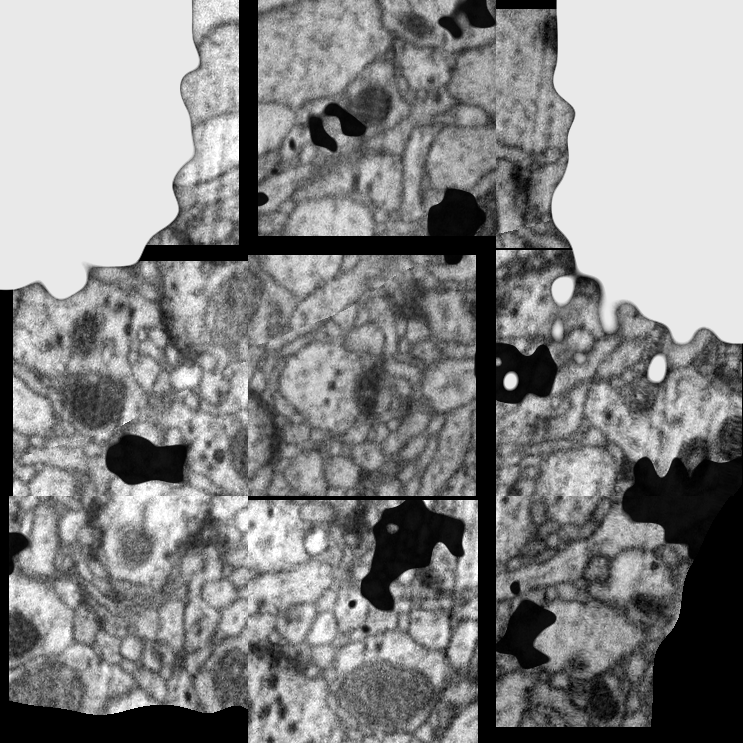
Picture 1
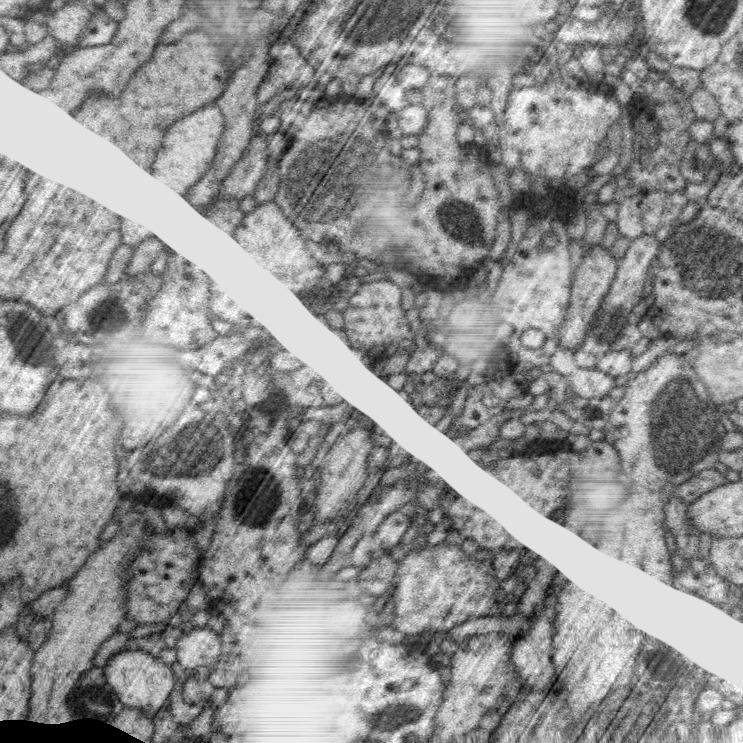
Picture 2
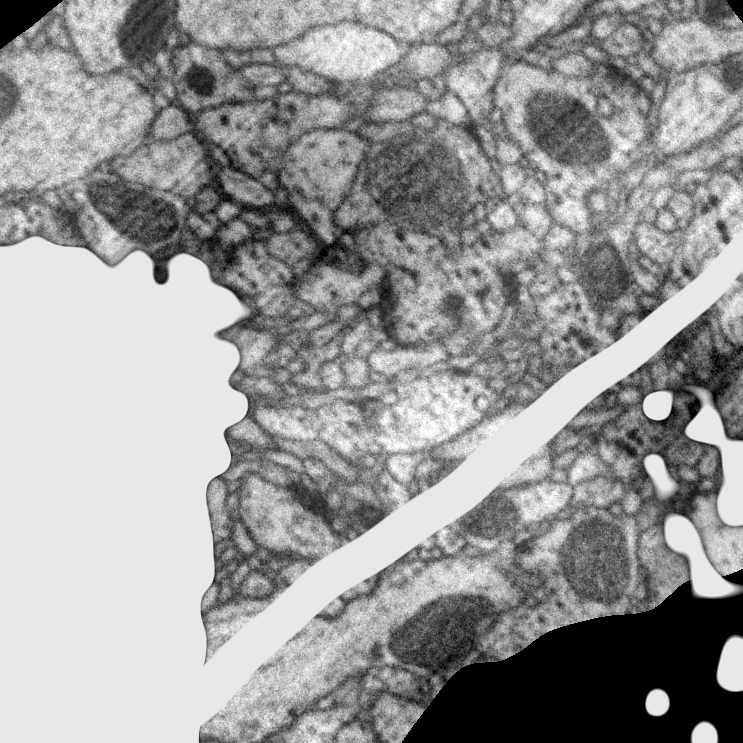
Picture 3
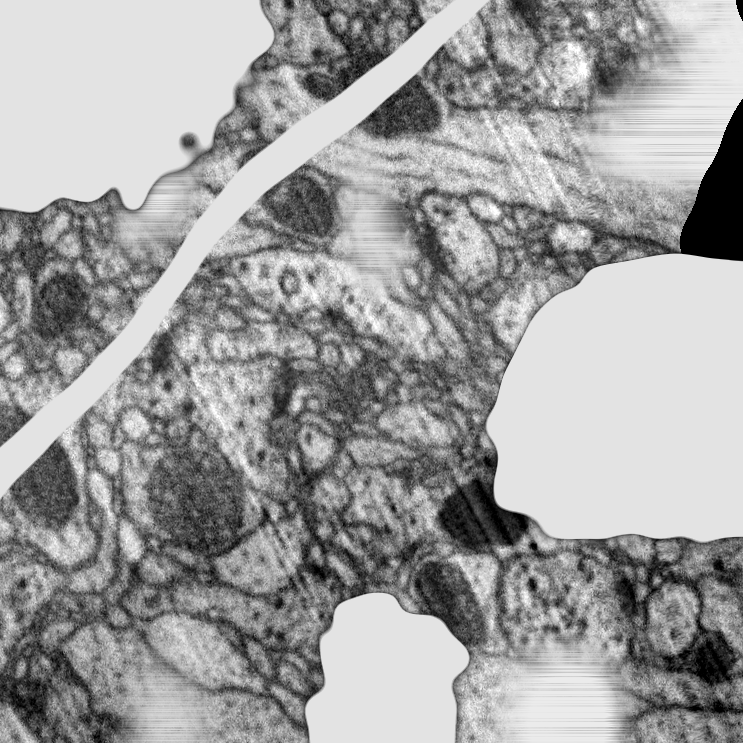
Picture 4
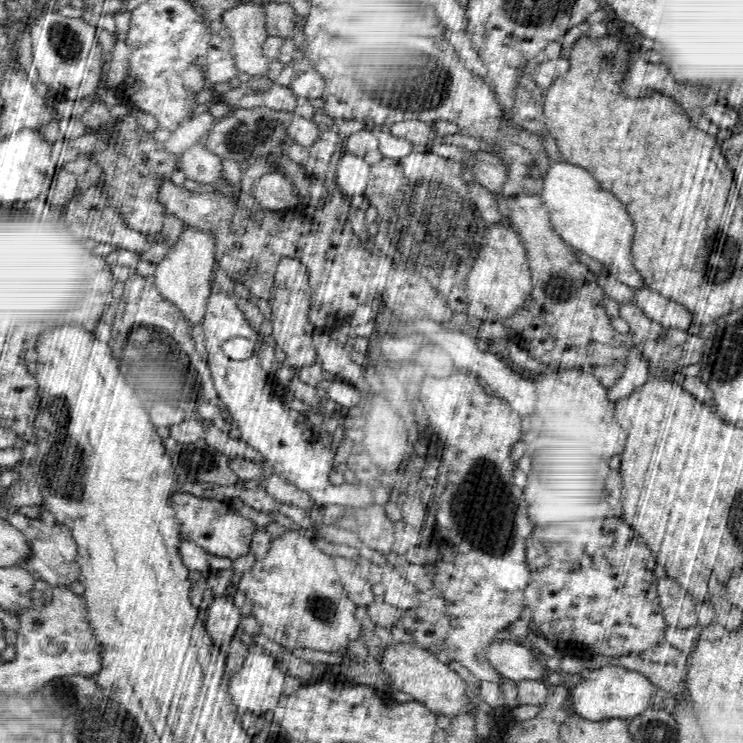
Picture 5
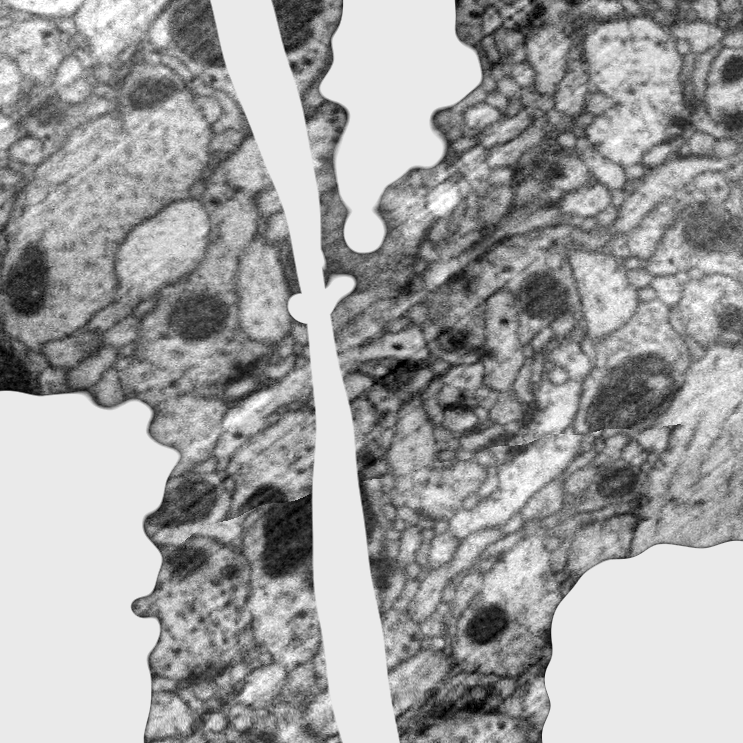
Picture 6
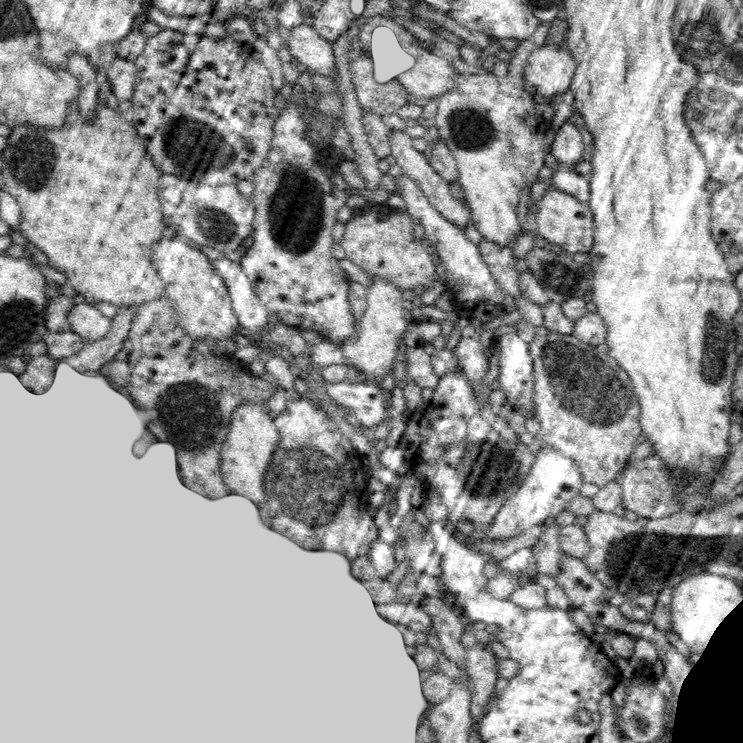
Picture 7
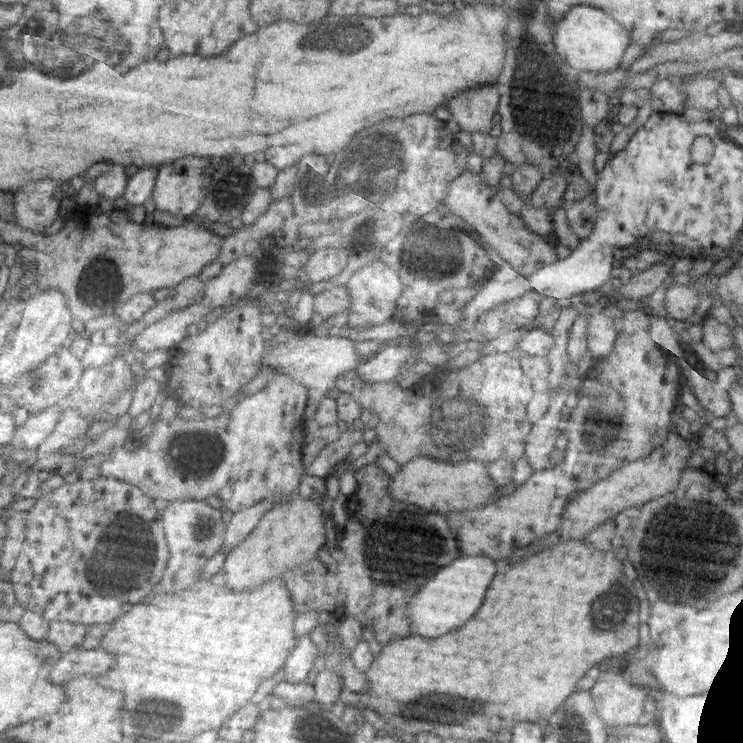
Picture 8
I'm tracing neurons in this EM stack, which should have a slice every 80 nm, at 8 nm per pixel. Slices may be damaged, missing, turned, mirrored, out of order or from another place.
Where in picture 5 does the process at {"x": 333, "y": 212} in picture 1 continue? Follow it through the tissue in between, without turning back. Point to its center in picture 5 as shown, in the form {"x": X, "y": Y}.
{"x": 498, "y": 284}

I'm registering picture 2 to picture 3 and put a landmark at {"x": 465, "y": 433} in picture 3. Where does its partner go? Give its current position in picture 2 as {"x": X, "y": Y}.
{"x": 568, "y": 289}

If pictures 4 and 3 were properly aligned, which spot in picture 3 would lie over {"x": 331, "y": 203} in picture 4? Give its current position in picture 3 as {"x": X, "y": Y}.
{"x": 454, "y": 528}

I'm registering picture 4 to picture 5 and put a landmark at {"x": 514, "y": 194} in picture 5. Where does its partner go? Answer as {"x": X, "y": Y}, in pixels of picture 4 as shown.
{"x": 171, "y": 583}

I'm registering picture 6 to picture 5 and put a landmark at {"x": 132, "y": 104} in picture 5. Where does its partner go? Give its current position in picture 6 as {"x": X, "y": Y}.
{"x": 664, "y": 133}

